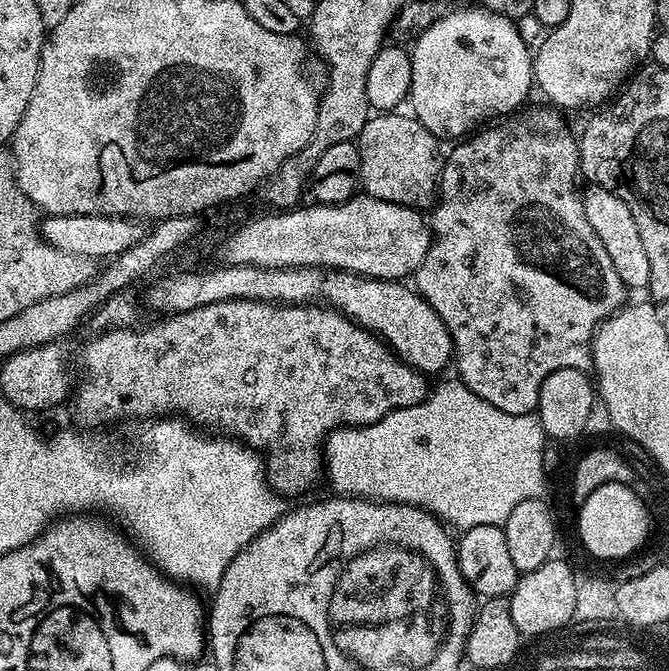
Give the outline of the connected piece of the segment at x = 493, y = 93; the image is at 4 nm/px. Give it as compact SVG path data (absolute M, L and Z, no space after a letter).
M473 6L449 11L435 20L430 27L415 37L416 45L411 45L412 90L410 93L411 111L416 120L438 138L456 136L464 138L487 125L491 116L503 112L515 113L520 102L534 88L533 53L529 50L524 36L519 32L517 21L507 16L499 16L490 10Z

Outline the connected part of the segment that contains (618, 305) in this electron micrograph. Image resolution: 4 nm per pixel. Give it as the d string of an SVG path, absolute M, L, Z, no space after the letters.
M551 107L532 108L525 116L517 115L516 124L505 130L504 136L493 126L485 127L467 138L452 153L445 155L440 169L440 183L435 201L430 209L430 231L432 245L428 247L426 258L422 258L422 266L414 274L415 291L424 297L424 301L436 311L438 318L450 330L452 350L454 353L454 368L457 368L458 379L465 384L478 398L490 402L490 406L498 406L506 414L533 414L538 406L538 394L542 382L554 370L573 368L579 372L588 372L592 366L592 339L596 330L614 313L625 307L626 289L622 278L614 271L598 234L594 234L594 226L586 219L584 198L581 189L576 189L576 180L580 176L580 146L575 135L564 129L560 121L561 113Z

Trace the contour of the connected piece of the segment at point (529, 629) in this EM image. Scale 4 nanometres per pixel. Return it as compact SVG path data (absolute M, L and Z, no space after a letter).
M549 558L533 572L525 572L516 581L516 588L510 594L508 605L514 618L514 626L525 637L544 636L567 626L576 616L575 586L578 577L564 560Z

